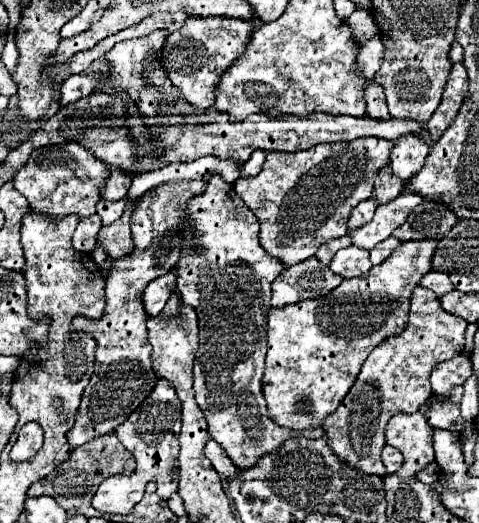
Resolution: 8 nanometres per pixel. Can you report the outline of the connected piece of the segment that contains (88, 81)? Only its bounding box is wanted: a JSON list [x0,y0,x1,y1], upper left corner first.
[60,74,104,106]

